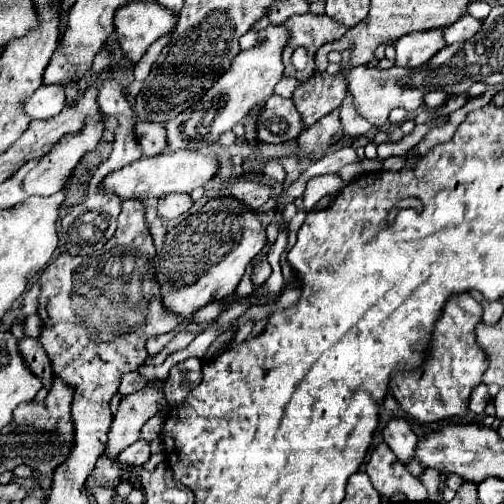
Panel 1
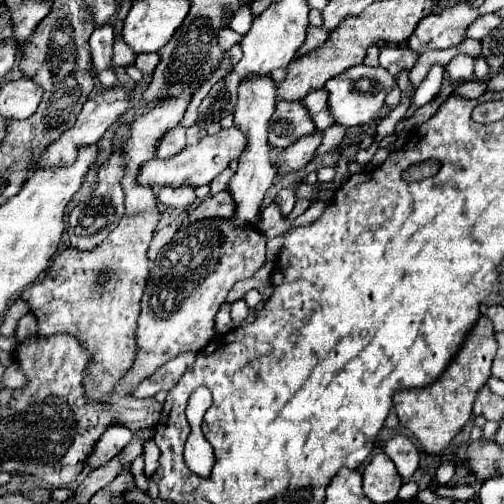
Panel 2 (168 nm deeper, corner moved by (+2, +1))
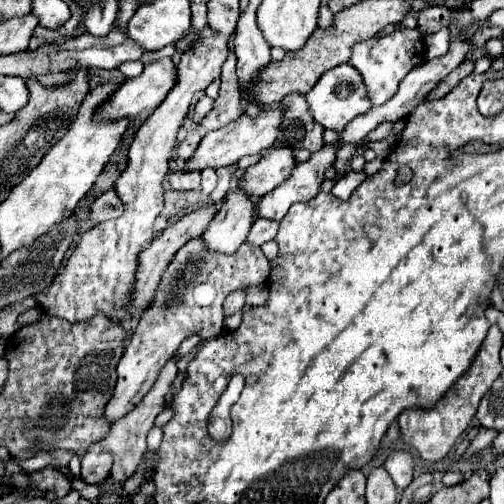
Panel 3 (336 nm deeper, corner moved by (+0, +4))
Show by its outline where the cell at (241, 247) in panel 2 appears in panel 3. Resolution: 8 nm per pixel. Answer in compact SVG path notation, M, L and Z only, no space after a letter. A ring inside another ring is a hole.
M194 238L184 248L180 248L162 276L152 306L142 312L142 318L130 342L126 344L126 354L118 362L118 382L104 410L106 422L114 424L144 398L144 394L156 382L160 368L178 352L178 346L186 336L198 332L202 340L208 340L222 332L222 302L230 292L246 286L262 286L266 284L268 274L270 260L262 254L260 248L246 242L232 256L208 252L202 238ZM202 286L210 286L210 290Z

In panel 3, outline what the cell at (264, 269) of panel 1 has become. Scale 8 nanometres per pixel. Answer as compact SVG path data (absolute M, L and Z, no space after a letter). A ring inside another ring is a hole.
M236 290L232 292L226 300L224 300L224 316L232 316L234 312L244 308L244 290Z

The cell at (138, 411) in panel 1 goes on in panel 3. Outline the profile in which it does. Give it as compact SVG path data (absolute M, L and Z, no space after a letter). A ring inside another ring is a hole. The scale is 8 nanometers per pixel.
M92 444L86 450L86 456L82 456L82 472L80 478L86 484L102 484L110 478L112 468L112 454L104 452L98 444Z

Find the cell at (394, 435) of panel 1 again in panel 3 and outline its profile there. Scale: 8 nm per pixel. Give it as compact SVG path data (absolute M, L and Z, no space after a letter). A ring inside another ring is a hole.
M392 452L384 462L386 472L392 476L398 490L404 490L412 482L414 458L410 452Z

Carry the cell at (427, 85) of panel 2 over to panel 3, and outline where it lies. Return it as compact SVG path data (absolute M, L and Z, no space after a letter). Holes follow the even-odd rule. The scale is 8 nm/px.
M442 28L436 34L428 34L424 36L424 44L426 44L426 58L440 58L450 44L450 28Z

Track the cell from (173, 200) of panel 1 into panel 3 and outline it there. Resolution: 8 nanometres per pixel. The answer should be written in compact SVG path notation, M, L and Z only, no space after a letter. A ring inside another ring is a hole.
M172 172L170 184L176 190L198 190L200 188L200 172Z

